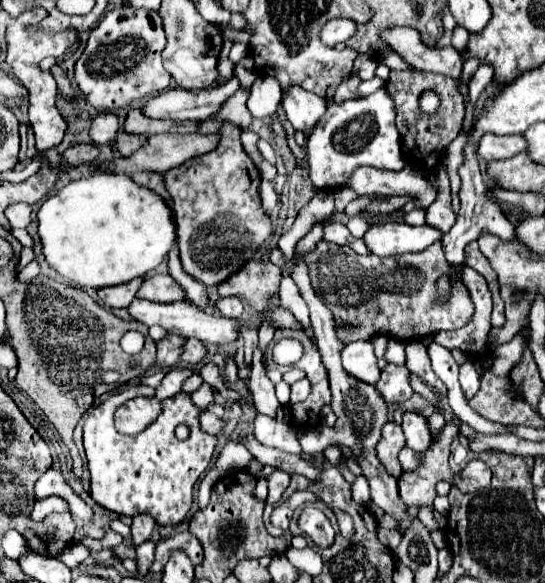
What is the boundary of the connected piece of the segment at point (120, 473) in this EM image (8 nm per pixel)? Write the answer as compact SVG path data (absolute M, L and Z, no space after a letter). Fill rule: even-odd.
M132 386L122 392L110 394L100 406L92 410L86 420L84 448L90 470L90 496L116 514L138 516L150 514L158 526L176 526L180 524L192 504L192 488L198 478L208 470L218 438L200 428L200 414L204 412L192 402L192 394L178 392L176 396L164 400L162 412L154 424L148 426L142 434L122 436L114 428L114 412L118 406L136 396L152 396L154 388L150 386ZM186 422L192 432L188 440L178 440L174 428Z

